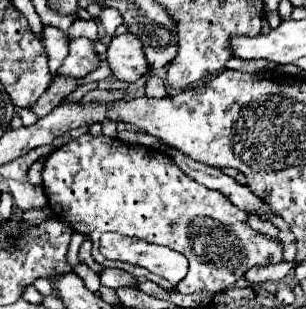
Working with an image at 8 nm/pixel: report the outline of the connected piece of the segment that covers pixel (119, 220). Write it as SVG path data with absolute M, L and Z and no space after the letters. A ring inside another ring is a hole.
M84 133L46 157L42 187L56 219L92 241L94 261L102 267L116 267L136 277L146 277L164 289L172 287L164 277L152 275L138 265L108 261L98 251L100 235L116 231L180 251L190 261L186 277L176 285L180 293L220 293L244 277L250 267L282 261L280 241L248 227L248 215L234 207L230 199L220 191L196 183L170 157L140 145L126 145L120 139Z

